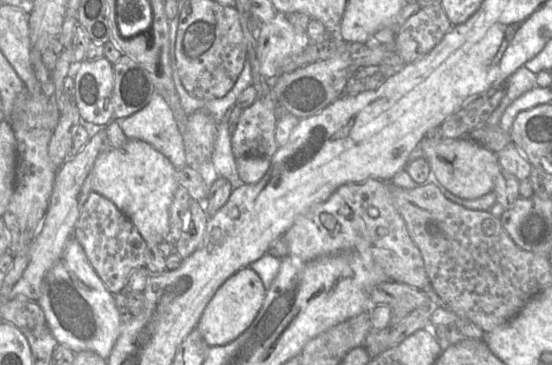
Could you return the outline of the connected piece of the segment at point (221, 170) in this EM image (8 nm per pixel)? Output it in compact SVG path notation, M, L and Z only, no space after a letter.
M226 115L218 122L217 135L212 153L212 163L217 177L227 179L233 189L244 185L237 171L236 158L232 151L232 134L228 128Z

